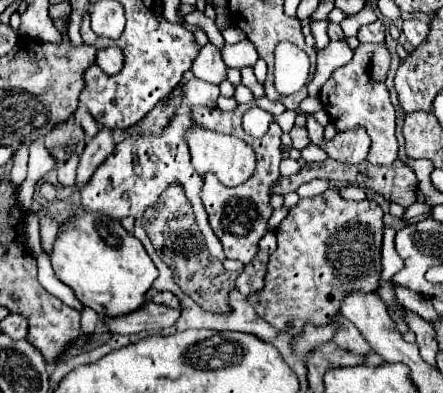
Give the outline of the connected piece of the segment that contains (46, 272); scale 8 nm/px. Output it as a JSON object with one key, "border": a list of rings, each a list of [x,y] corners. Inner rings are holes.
{"border":[[[42,250],[42,254],[40,254],[36,260],[38,260],[40,284],[42,284],[46,290],[50,290],[54,296],[62,298],[68,306],[72,306],[72,308],[76,308],[76,310],[82,310],[82,304],[78,302],[78,298],[74,296],[74,292],[54,276],[54,270],[52,270],[52,266],[50,266],[50,256]]]}

